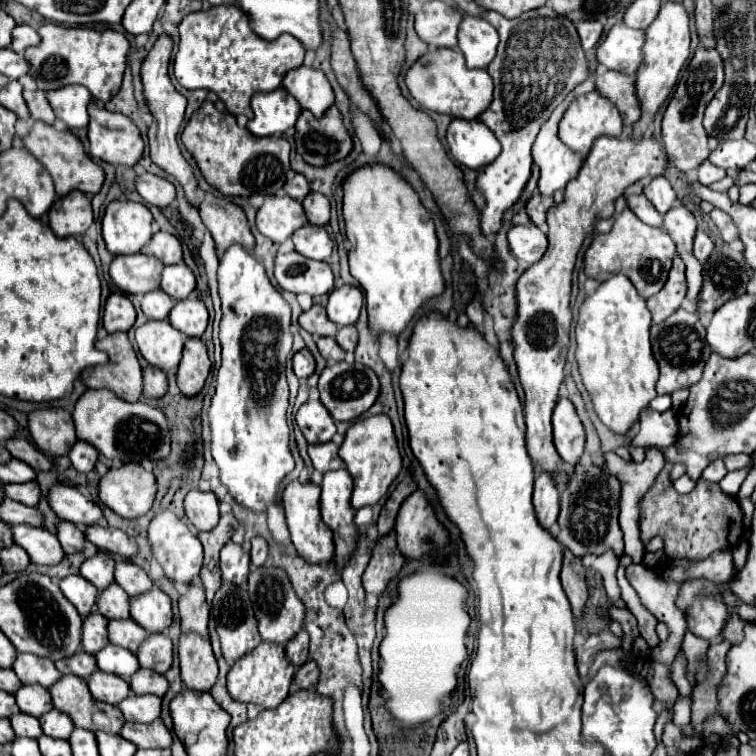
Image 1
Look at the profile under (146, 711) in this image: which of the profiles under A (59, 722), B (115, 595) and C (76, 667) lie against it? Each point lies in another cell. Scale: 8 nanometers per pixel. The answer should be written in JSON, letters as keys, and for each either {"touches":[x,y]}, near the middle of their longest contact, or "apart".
{"A":"apart","B":"apart","C":"apart"}

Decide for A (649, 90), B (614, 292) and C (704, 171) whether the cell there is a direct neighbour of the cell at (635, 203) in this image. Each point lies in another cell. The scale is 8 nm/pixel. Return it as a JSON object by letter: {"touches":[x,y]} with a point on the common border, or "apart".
{"A":"apart","B":"apart","C":"apart"}

